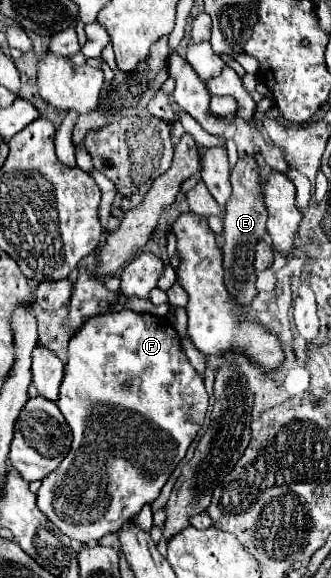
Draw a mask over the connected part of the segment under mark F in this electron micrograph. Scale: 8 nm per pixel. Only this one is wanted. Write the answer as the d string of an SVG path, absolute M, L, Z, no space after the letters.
M124 309L96 315L74 333L56 405L72 429L72 447L64 461L42 479L38 509L64 535L88 543L108 533L118 533L144 505L158 499L204 423L208 393L202 377L188 363L174 325L166 317Z

